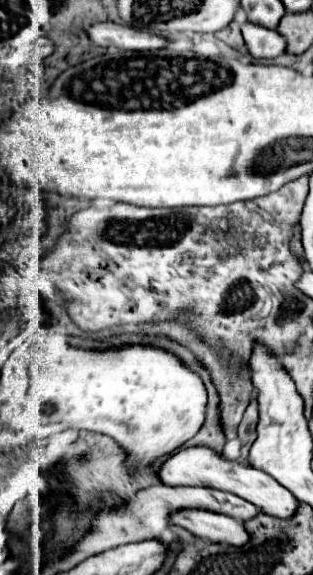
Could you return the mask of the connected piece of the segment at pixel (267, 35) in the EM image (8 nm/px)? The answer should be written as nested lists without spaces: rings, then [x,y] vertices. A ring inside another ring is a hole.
[[[246,21],[242,25],[242,35],[250,49],[250,55],[256,59],[276,59],[286,51],[286,41],[278,31]]]

